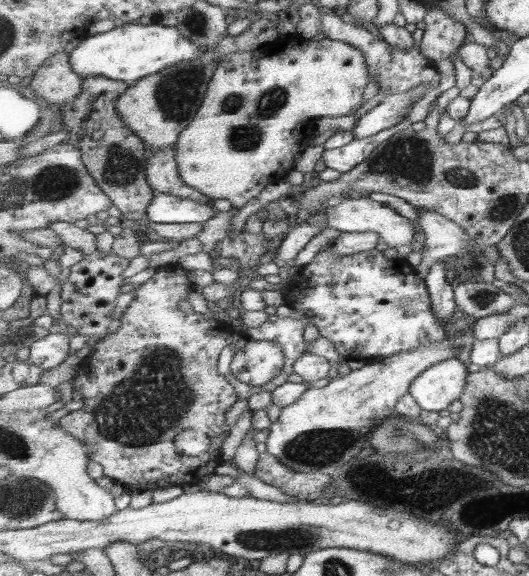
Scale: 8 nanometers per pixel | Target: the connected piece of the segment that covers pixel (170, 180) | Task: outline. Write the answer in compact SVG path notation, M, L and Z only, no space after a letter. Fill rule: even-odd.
M172 147L149 152L147 178L153 189L157 193L173 194L212 205L212 198L188 186L180 178L179 166L175 156L175 149Z

